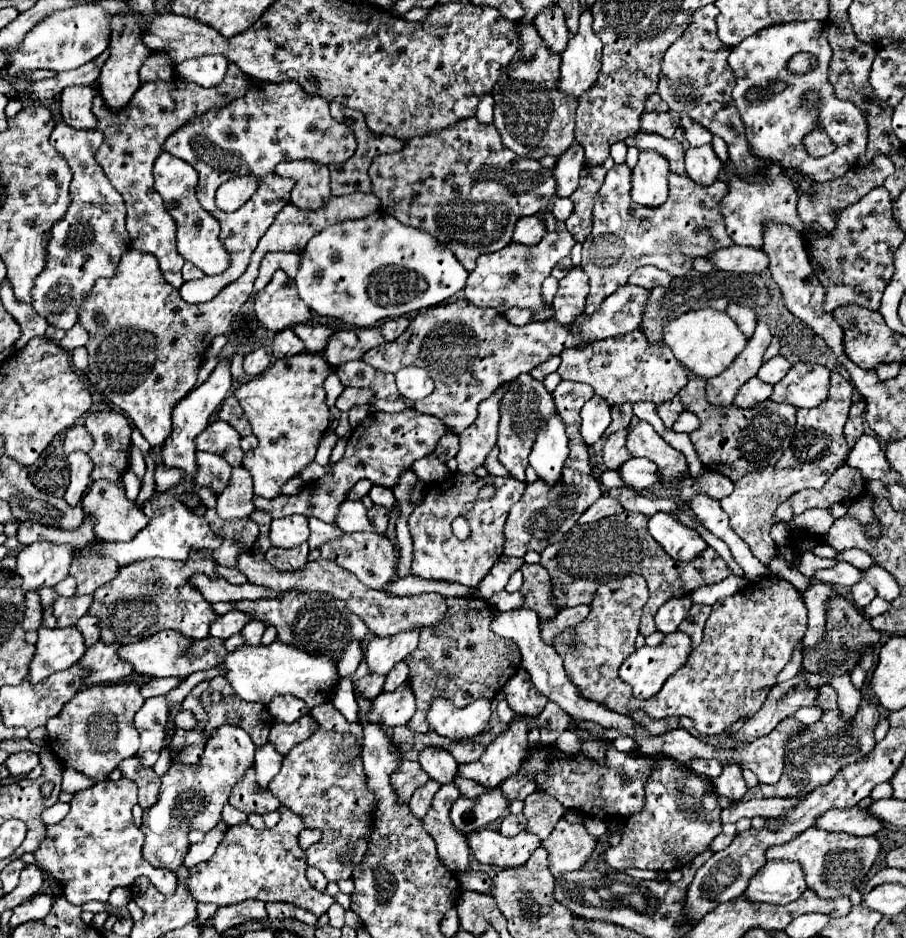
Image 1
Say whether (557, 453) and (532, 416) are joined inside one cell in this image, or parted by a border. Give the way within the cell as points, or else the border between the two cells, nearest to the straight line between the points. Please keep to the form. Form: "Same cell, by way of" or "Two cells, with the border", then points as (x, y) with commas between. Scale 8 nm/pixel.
Two cells, with the border (529, 466), (529, 453), (531, 453), (533, 448), (537, 431), (555, 409)

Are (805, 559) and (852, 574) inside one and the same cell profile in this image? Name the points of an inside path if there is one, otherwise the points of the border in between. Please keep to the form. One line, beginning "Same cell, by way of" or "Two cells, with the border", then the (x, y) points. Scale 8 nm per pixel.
Two cells, with the border (812, 578), (813, 573), (816, 573), (819, 569), (828, 569), (829, 567), (832, 567), (834, 564), (836, 564), (836, 562)

